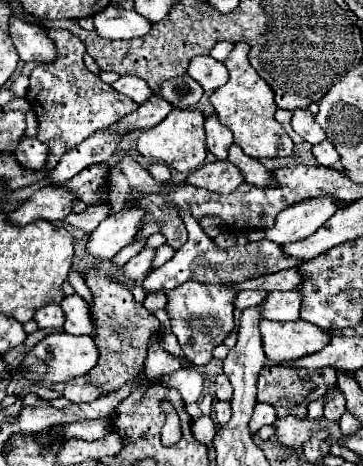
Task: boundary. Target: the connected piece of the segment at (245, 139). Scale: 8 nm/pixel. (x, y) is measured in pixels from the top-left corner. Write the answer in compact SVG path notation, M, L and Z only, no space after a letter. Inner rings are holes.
M241 41L233 45L229 57L223 61L223 65L229 71L229 81L211 95L211 105L215 109L215 115L221 125L231 129L233 143L237 143L245 155L255 159L289 157L293 155L293 141L283 131L283 127L273 119L277 111L277 105L273 103L273 91L257 75L257 71L253 71L253 67L249 65L247 53L249 53L249 45Z

